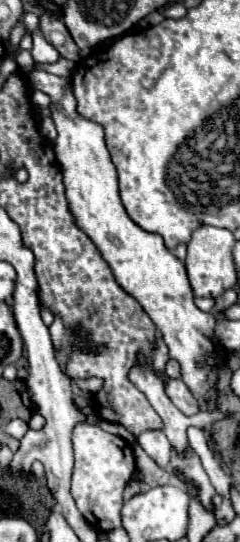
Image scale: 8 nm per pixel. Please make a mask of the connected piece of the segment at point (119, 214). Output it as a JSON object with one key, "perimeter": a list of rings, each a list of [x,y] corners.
{"perimeter":[[[39,70],[39,74],[31,74],[31,84],[35,90],[49,94],[51,100],[57,102],[51,104],[51,118],[59,132],[53,150],[63,174],[65,198],[75,224],[91,238],[103,260],[109,264],[117,284],[143,306],[147,316],[161,330],[169,356],[181,364],[181,380],[199,400],[199,408],[213,410],[217,404],[215,372],[219,368],[213,334],[217,318],[193,304],[193,290],[189,290],[185,264],[165,246],[163,238],[145,232],[125,212],[119,198],[117,172],[109,158],[103,130],[97,122],[89,122],[77,114],[69,80]]]}

